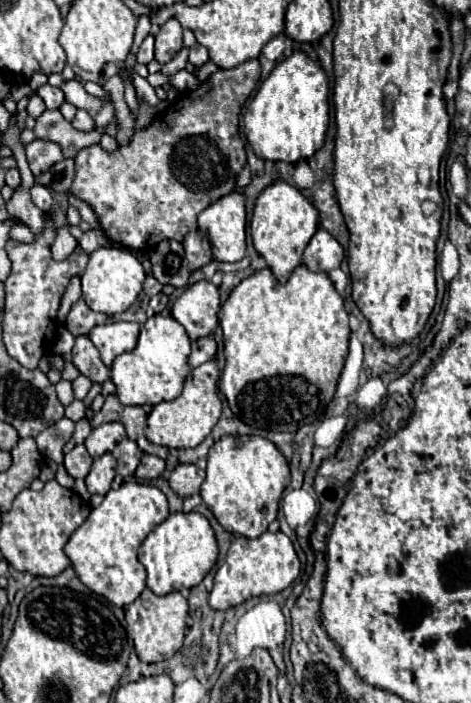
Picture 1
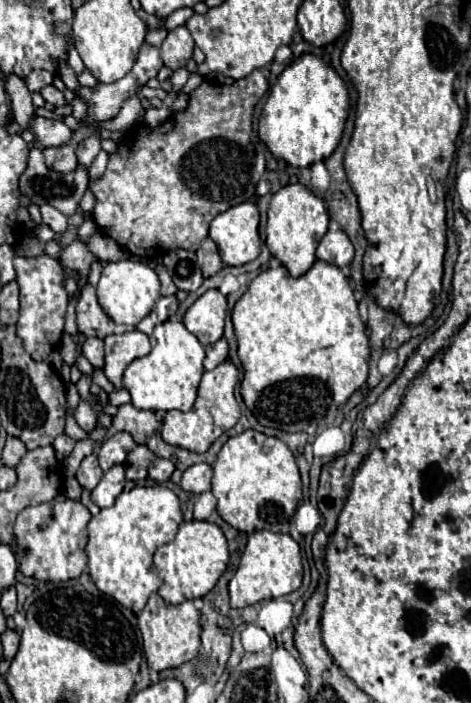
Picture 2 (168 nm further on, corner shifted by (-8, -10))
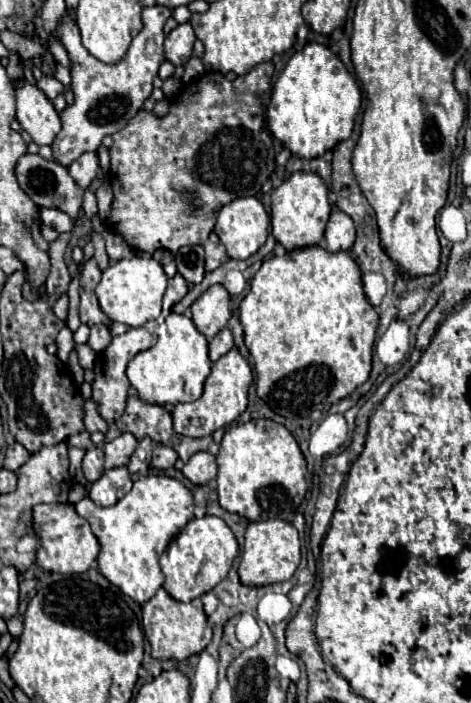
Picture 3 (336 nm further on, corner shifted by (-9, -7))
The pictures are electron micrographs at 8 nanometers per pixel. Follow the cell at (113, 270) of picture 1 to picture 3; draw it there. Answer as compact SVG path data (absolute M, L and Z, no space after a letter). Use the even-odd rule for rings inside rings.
M134 256L130 260L112 262L102 272L102 280L96 286L98 306L112 322L122 322L126 326L144 326L146 322L160 316L166 282L166 272L152 256Z

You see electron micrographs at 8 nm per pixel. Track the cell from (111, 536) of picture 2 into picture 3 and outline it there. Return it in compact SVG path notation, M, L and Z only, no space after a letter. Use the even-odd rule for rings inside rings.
M144 476L134 482L132 490L114 506L96 506L90 498L74 504L76 512L88 520L102 550L98 556L98 570L114 586L138 604L148 602L164 582L158 566L160 554L168 548L170 540L194 518L192 492L176 478Z

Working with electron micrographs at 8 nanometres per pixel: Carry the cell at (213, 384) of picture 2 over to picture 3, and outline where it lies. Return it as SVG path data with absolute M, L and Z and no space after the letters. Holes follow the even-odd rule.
M232 348L230 352L226 352L220 360L216 360L212 364L212 372L204 384L204 394L196 402L176 404L176 408L172 412L174 430L184 436L202 438L202 436L210 436L214 430L234 422L248 406L248 388L250 388L252 380L254 380L254 376L252 376L252 370L250 370L246 358L238 352L238 348Z

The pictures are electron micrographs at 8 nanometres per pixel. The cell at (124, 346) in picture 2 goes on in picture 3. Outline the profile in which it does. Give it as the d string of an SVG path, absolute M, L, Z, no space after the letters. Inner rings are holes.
M130 328L126 334L122 336L114 336L112 342L108 344L108 348L104 348L104 352L98 354L98 364L102 366L102 374L94 374L94 382L92 382L92 400L96 402L98 414L108 422L116 422L126 408L126 398L128 398L128 388L130 382L126 378L126 366L128 362L142 350L148 350L156 344L154 336L146 330L146 328Z

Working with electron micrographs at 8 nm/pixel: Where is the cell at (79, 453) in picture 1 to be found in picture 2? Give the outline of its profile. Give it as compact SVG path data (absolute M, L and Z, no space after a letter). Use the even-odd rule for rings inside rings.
M91 453L89 457L85 457L77 469L77 481L81 487L85 489L95 489L95 485L99 483L99 479L103 477L103 471L97 463L97 455Z

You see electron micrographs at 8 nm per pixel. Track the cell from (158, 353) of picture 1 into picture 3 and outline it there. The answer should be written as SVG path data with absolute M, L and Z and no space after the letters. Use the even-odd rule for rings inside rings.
M172 312L172 314L166 318L166 322L157 326L154 335L157 339L156 344L154 344L152 348L144 350L144 352L138 352L138 354L130 360L128 370L126 370L128 380L130 380L130 384L138 390L140 400L150 402L150 404L160 404L160 406L198 400L198 398L202 396L204 380L208 378L210 366L212 366L212 362L210 362L210 358L208 358L208 342L206 342L206 338L204 338L204 334L198 332L198 328L194 326L194 322L192 322L188 316L184 316L184 314L174 314L174 312Z

